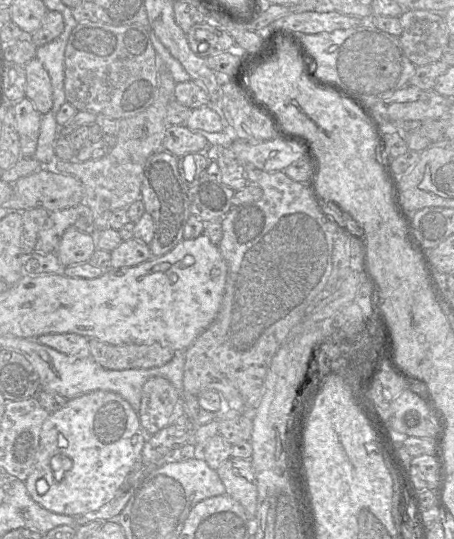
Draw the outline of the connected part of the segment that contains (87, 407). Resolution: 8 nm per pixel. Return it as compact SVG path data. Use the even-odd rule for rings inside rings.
M97 390L69 399L60 410L50 414L43 423L35 464L25 480L26 489L35 502L57 514L78 517L95 511L112 500L122 489L130 472L141 461L145 443L146 433L141 426L138 412L120 395ZM57 454L64 455L63 465L60 470L53 473L50 460ZM41 478L49 485L48 492L43 495L38 494L36 489L36 483Z

